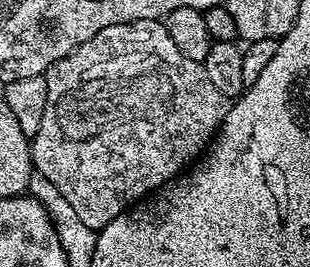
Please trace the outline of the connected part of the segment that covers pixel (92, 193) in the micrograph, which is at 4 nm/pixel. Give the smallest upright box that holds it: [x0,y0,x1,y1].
[31,20,230,231]

